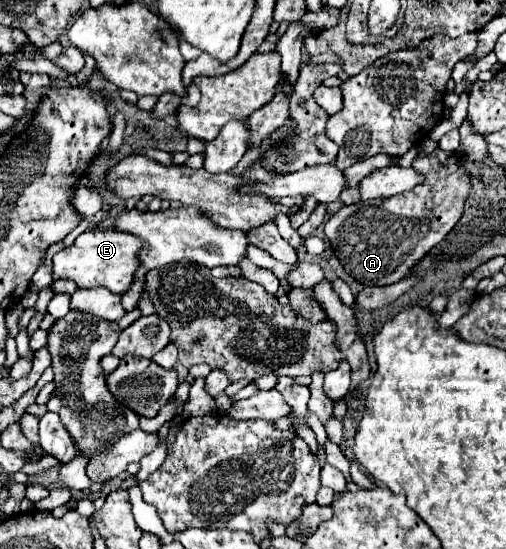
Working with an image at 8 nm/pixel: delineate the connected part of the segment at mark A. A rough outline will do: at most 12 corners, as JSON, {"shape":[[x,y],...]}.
{"shape":[[456,154],[416,156],[422,186],[324,224],[364,286],[402,280],[462,218]]}

